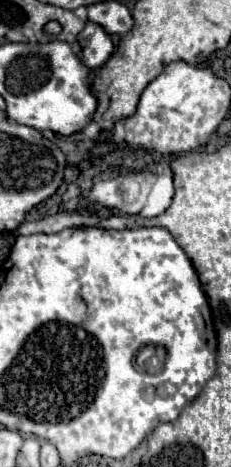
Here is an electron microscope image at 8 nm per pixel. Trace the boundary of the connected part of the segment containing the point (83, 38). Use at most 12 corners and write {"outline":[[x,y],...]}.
{"outline":[[91,21],[79,33],[83,63],[101,67],[113,53],[111,37]]}

